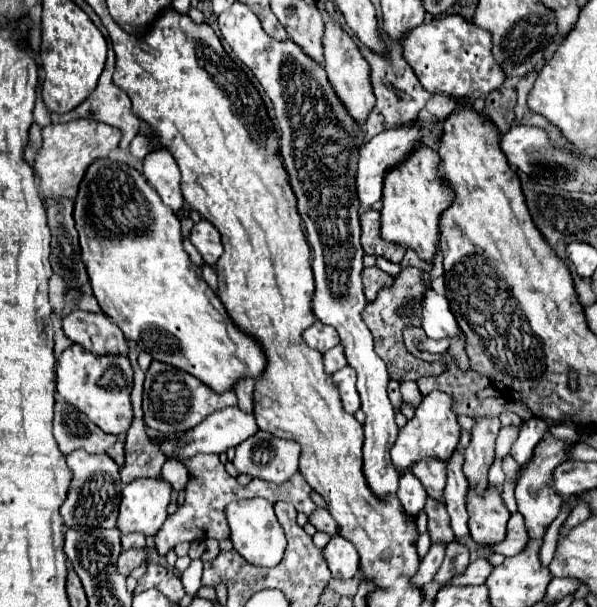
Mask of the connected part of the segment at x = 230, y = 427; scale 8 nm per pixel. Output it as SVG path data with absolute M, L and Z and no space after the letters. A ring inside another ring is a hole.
M228 407L222 411L214 411L210 413L202 423L198 423L198 427L192 427L186 433L180 433L176 437L172 435L162 435L158 439L152 439L152 443L170 459L192 459L196 453L224 453L230 447L240 445L242 441L246 441L248 437L252 437L258 431L258 425L254 421L252 415L240 411L238 407Z

